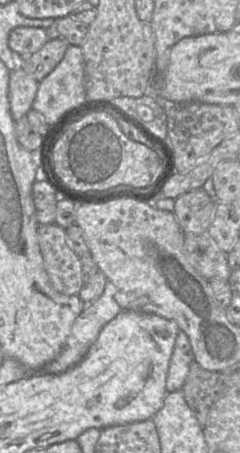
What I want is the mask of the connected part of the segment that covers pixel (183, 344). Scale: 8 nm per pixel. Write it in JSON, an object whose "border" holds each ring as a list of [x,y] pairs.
{"border":[[[180,330],[175,341],[167,374],[166,390],[169,393],[180,391],[183,388],[193,360],[190,341],[187,335]]]}

